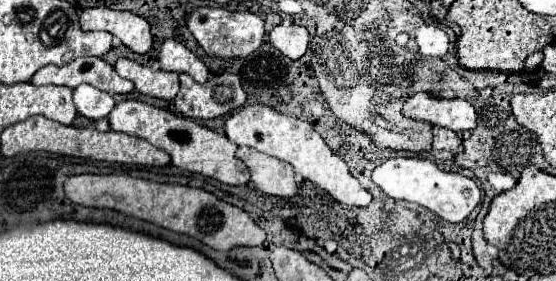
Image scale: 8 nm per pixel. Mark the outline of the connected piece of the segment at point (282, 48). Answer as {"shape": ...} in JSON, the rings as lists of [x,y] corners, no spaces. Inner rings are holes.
{"shape":[[[279,24],[271,30],[269,42],[287,58],[299,60],[307,46],[309,46],[309,34],[303,26],[297,24]]]}

